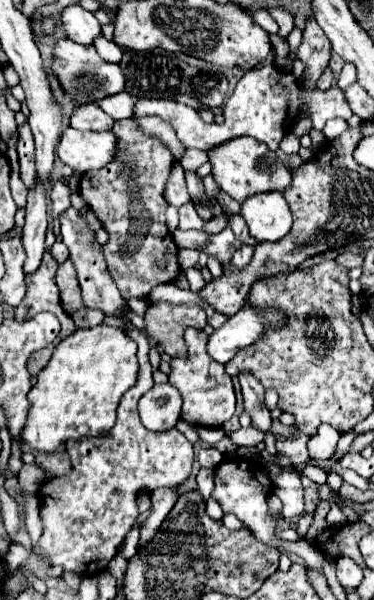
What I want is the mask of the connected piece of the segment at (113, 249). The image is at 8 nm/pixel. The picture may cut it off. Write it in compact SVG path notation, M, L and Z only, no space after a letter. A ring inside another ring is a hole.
M132 117L116 121L112 131L118 137L116 157L106 167L84 173L78 193L108 233L102 251L122 297L144 299L156 285L174 281L180 273L178 247L164 221L168 207L164 185L170 177L174 157L168 145L154 135L146 135Z

